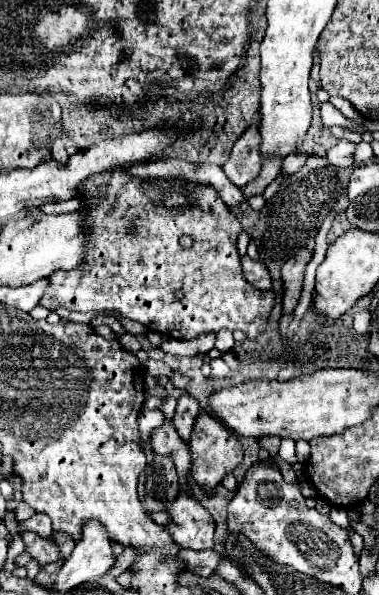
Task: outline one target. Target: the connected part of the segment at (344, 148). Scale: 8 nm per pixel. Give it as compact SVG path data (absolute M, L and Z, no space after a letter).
M339 140L333 148L327 150L327 160L337 168L353 166L353 150L355 144L351 144L349 140Z

